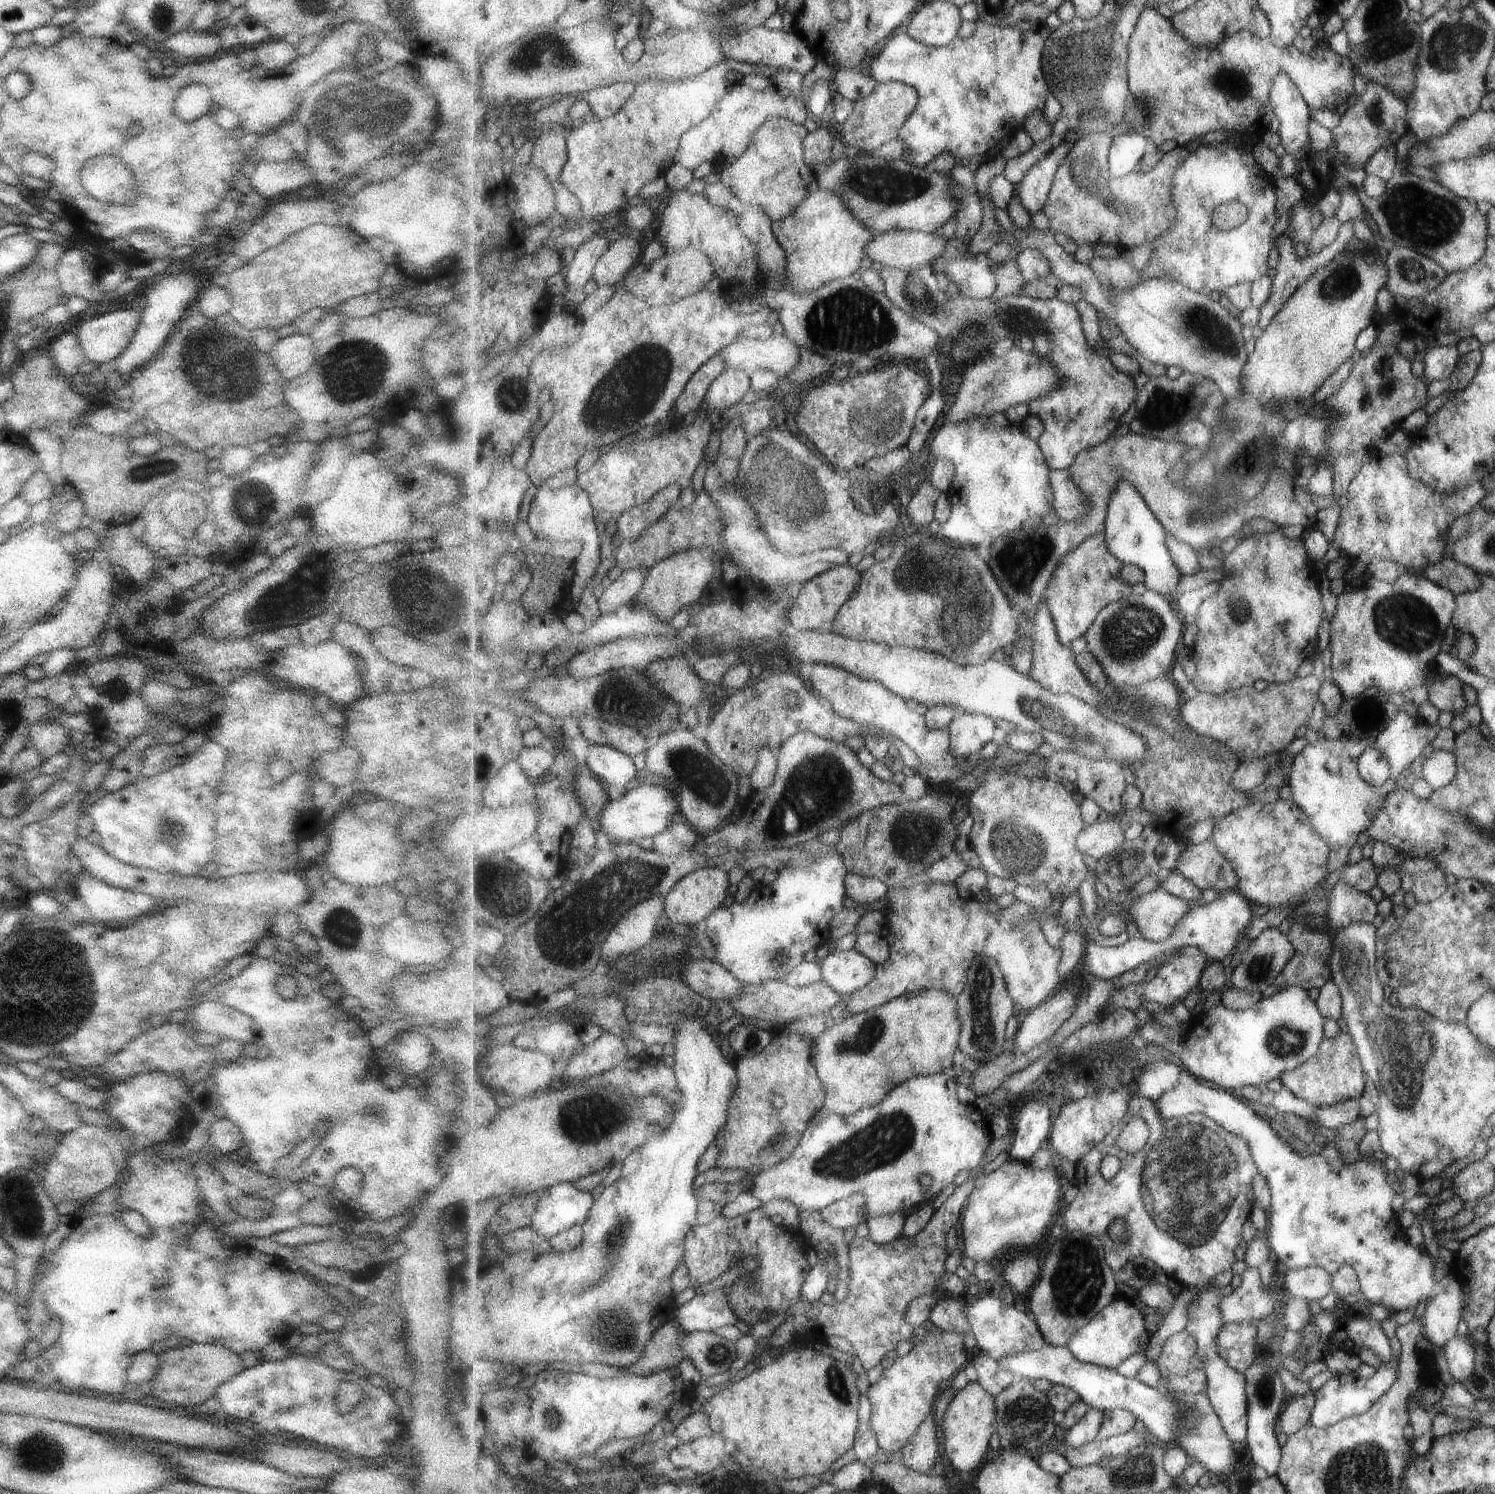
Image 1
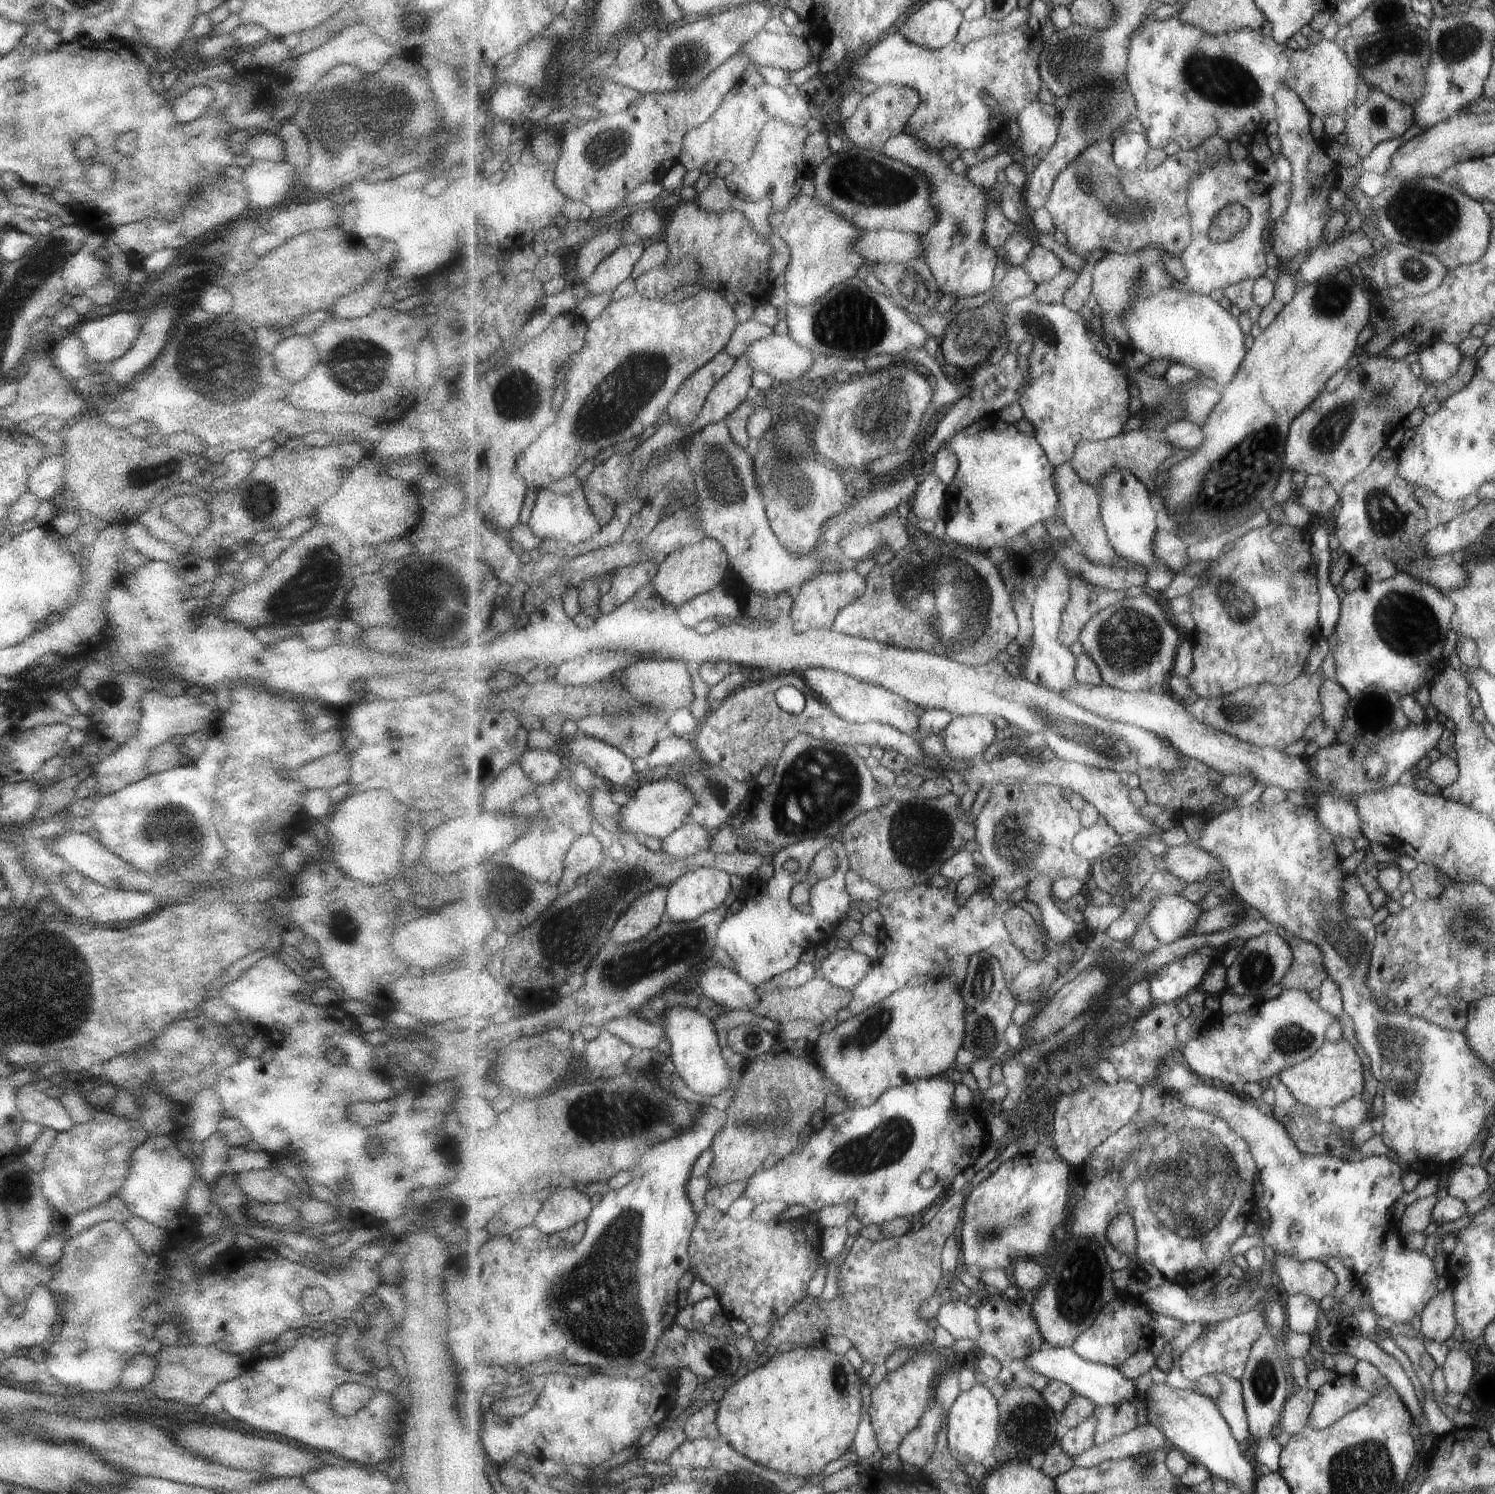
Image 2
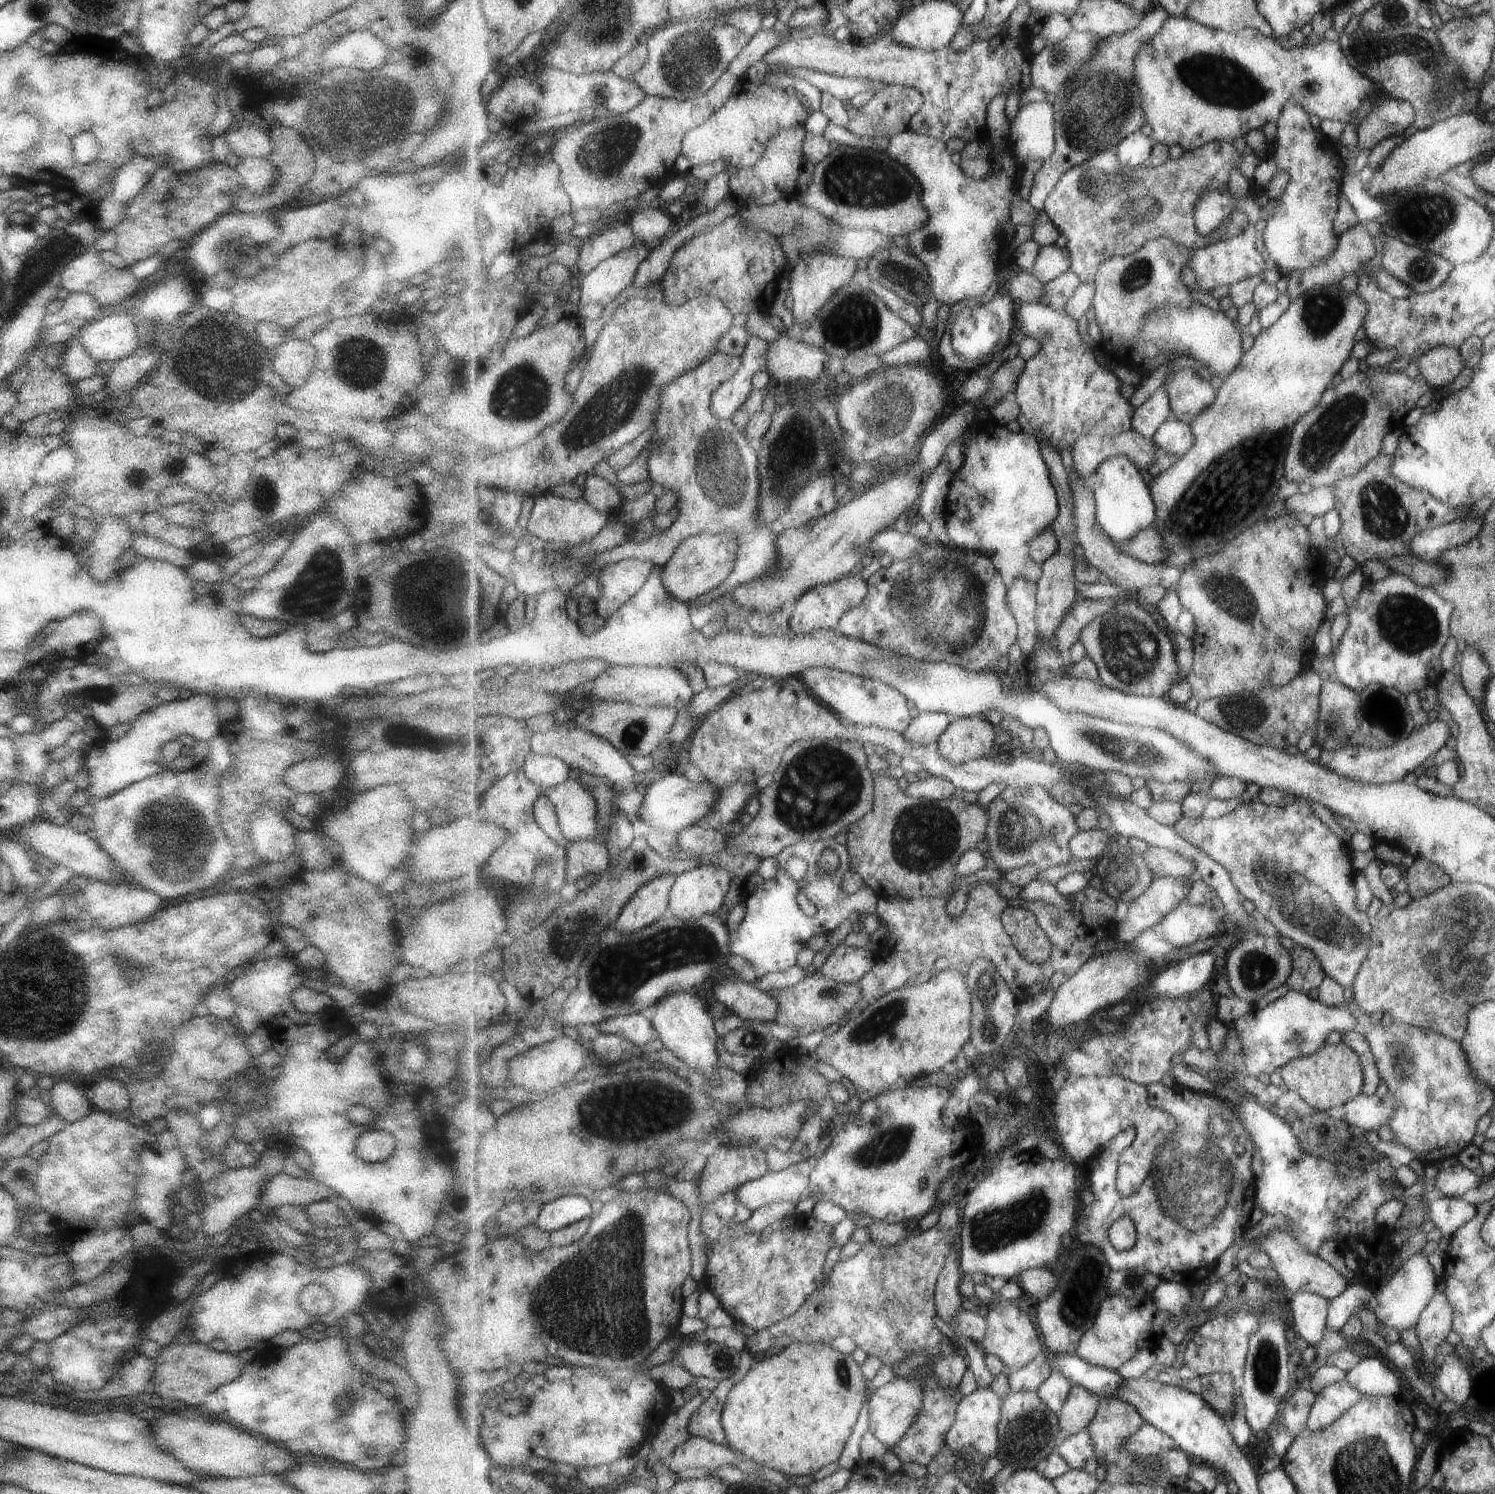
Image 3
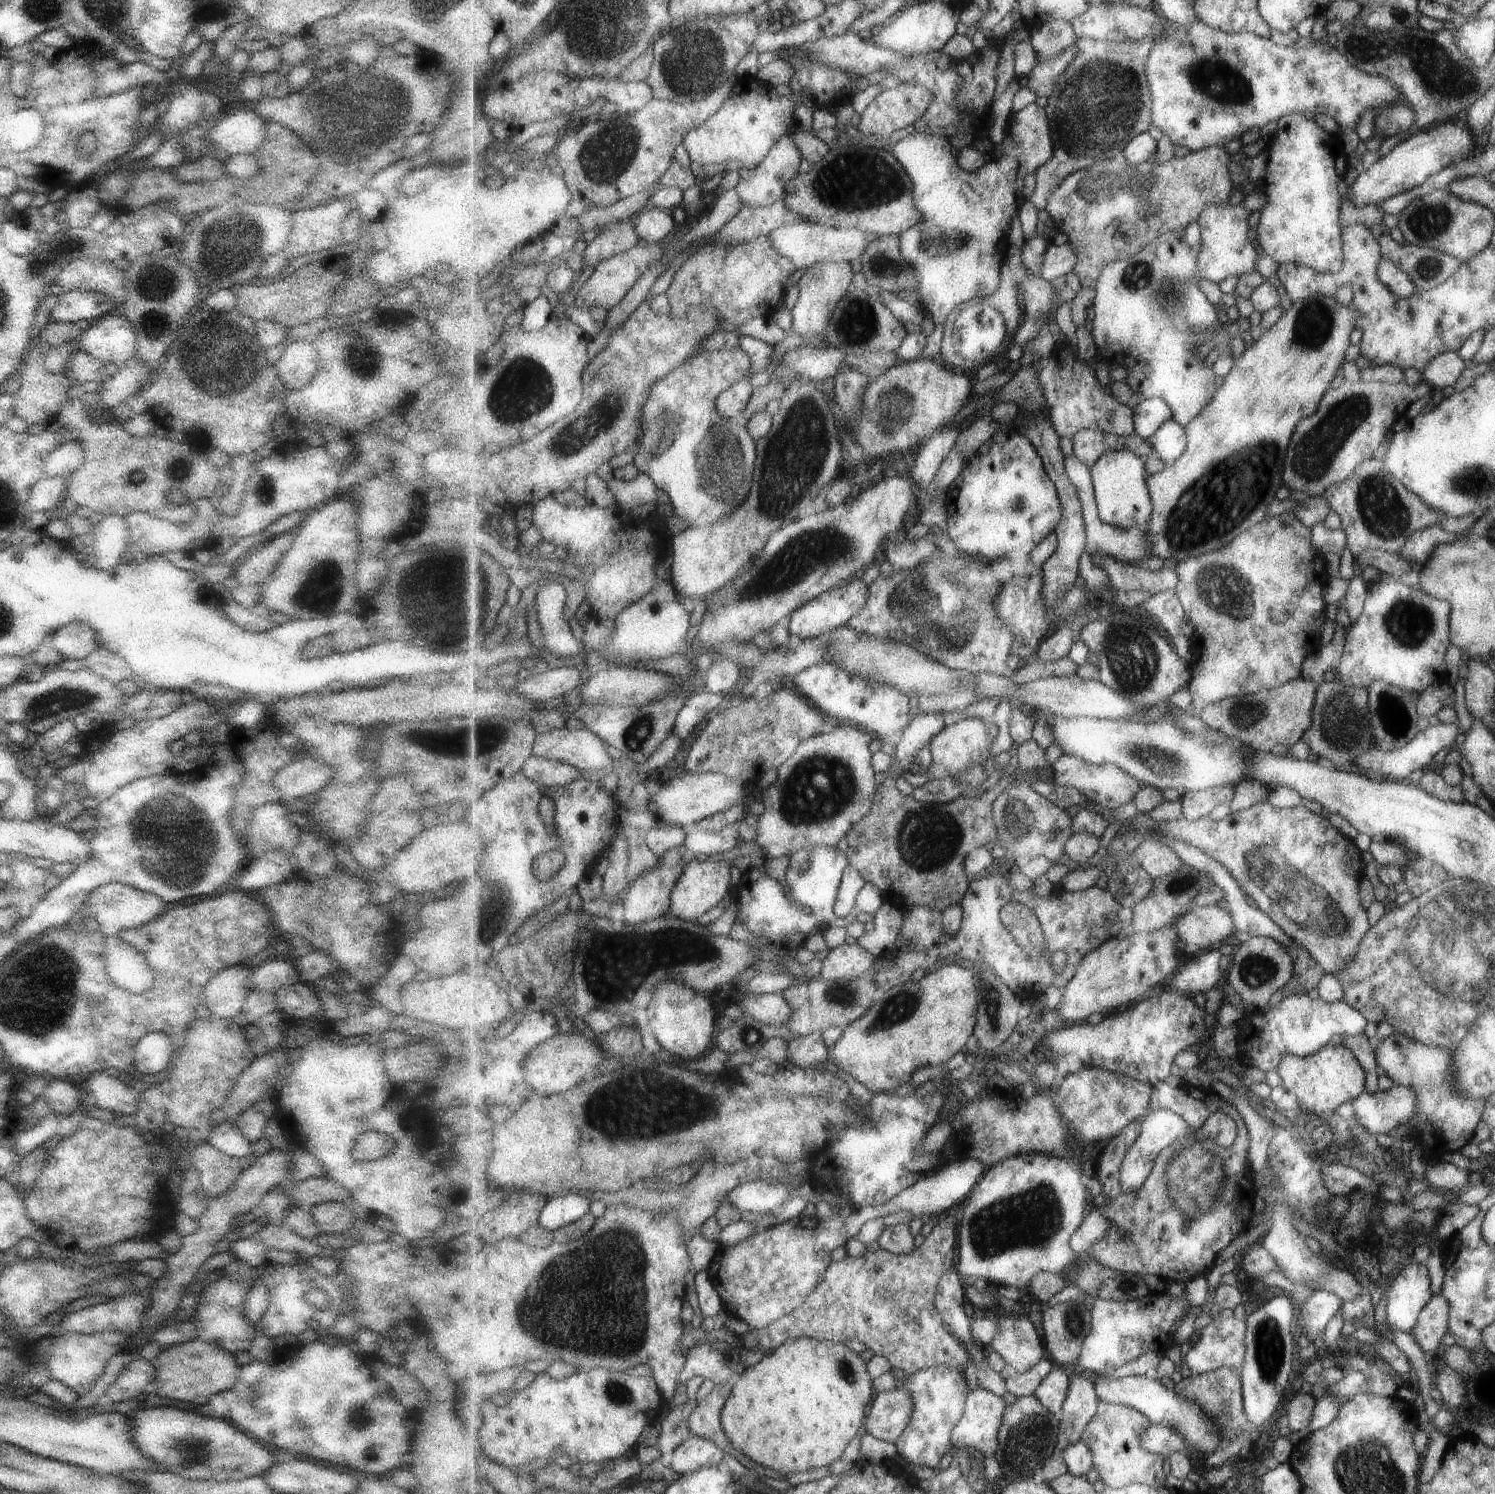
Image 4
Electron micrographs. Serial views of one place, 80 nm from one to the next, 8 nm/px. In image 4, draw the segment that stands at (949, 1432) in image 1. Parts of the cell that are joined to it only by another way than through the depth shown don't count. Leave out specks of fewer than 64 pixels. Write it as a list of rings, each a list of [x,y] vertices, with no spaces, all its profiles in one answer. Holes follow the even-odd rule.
[[[981,1386],[971,1390],[963,1418],[952,1432],[953,1448],[965,1448],[969,1451],[975,1451],[983,1457],[994,1457],[999,1447],[1000,1428],[1003,1426],[1004,1414],[1007,1410],[1008,1404],[1002,1396]]]

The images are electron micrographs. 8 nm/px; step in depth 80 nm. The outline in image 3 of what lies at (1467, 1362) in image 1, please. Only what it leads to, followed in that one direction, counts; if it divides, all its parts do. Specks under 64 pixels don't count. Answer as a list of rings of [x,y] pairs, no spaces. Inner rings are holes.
[[[1452,1352],[1444,1356],[1439,1367],[1432,1385],[1445,1394],[1447,1402],[1461,1405],[1470,1391],[1469,1375],[1462,1360]]]

